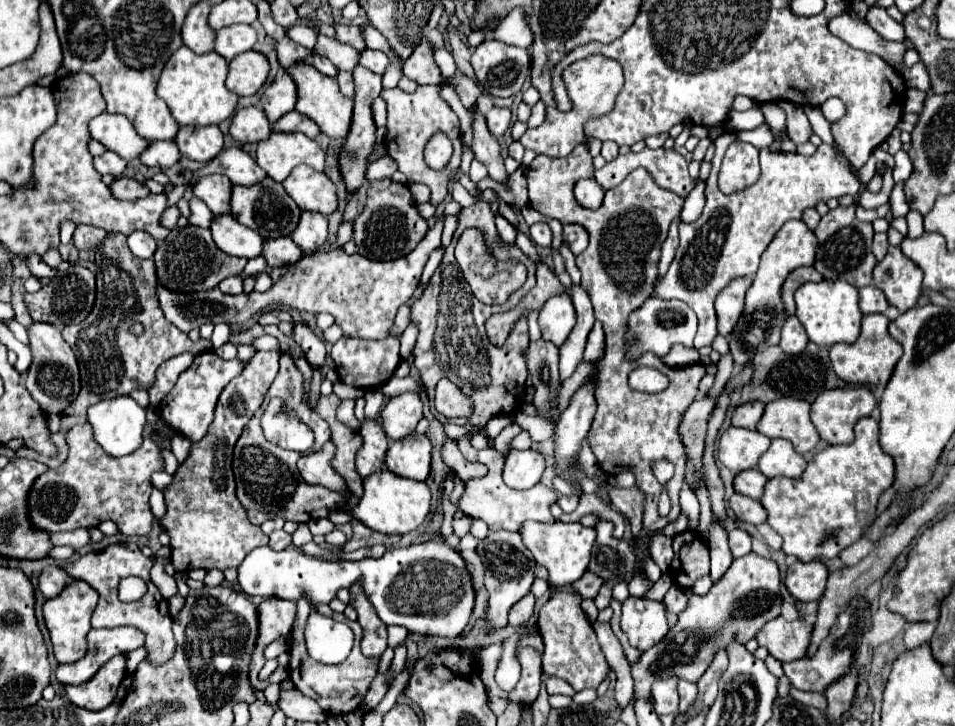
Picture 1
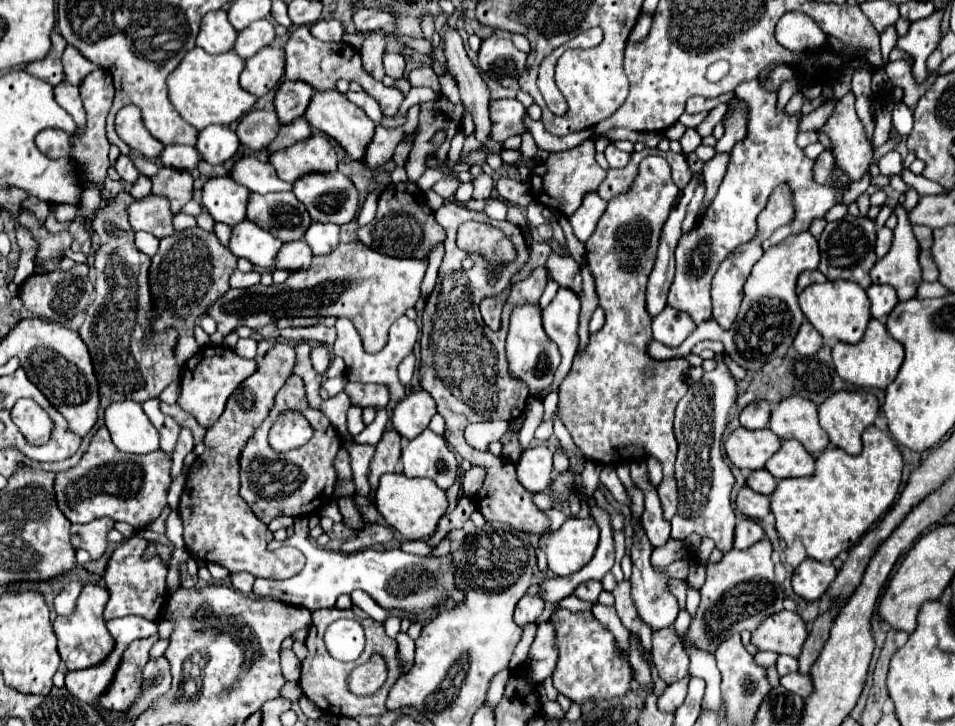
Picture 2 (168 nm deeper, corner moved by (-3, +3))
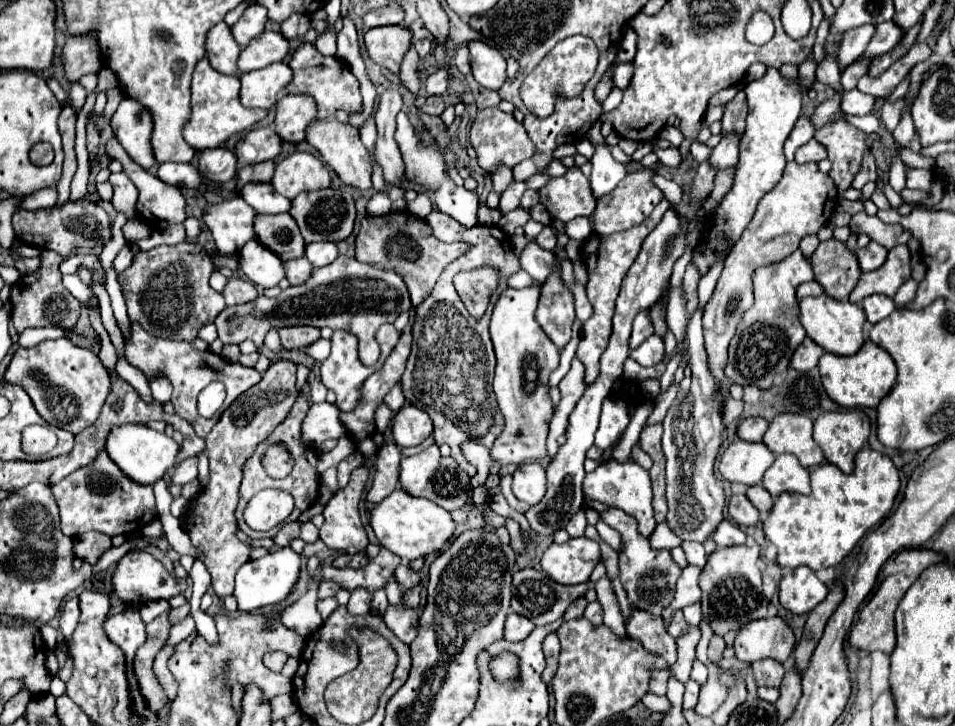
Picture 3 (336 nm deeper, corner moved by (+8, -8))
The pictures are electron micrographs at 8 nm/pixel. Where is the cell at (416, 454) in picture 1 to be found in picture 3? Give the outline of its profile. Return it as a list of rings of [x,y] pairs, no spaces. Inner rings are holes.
[[[430,445],[428,449],[424,449],[418,455],[402,457],[400,485],[406,493],[410,493],[414,497],[426,497],[446,511],[460,509],[472,497],[472,487],[468,491],[468,473],[464,469],[460,469],[460,465],[456,463],[454,457],[442,457],[438,445]]]

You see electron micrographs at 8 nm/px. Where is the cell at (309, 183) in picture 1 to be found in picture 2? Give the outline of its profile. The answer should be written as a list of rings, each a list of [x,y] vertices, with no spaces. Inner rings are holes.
[[[341,172],[305,174],[293,182],[295,196],[305,204],[313,220],[347,224],[359,208],[359,194],[353,182]]]

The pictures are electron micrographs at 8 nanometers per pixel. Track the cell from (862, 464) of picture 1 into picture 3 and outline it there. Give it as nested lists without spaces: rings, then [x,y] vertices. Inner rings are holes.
[[[864,447],[856,455],[854,473],[846,475],[838,467],[826,463],[810,473],[810,495],[782,493],[778,495],[770,515],[764,521],[766,537],[778,547],[780,567],[806,565],[814,571],[838,565],[878,521],[882,521],[896,499],[900,479],[890,457]]]

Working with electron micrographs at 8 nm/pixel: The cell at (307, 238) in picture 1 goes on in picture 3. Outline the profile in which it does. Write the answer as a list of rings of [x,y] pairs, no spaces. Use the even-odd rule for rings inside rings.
[[[308,243],[306,245],[306,257],[314,267],[330,265],[338,257],[338,247],[334,243]]]

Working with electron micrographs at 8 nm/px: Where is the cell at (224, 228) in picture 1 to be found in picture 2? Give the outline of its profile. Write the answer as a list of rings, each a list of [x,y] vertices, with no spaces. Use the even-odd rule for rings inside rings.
[[[243,220],[231,228],[231,240],[229,250],[237,258],[247,258],[257,268],[273,268],[273,256],[277,254],[277,248],[281,248],[281,242],[257,224]]]

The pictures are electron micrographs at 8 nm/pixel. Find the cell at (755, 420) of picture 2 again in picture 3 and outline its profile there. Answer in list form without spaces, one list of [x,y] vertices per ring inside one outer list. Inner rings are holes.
[[[760,417],[742,419],[740,425],[738,425],[738,437],[742,441],[762,441],[768,425],[770,423],[766,419],[760,419]]]

